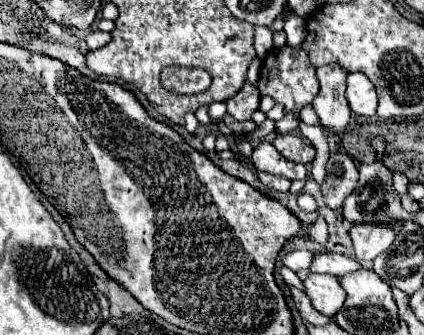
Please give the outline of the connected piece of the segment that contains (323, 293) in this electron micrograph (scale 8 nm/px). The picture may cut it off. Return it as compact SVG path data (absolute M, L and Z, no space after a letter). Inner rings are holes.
M311 273L305 281L305 293L311 299L311 305L327 315L333 317L345 303L345 291L341 291L341 281L335 275L323 275L323 273Z

